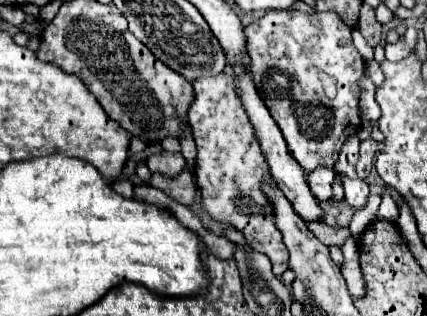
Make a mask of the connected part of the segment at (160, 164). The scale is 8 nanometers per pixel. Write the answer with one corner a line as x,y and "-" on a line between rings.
168,152
162,156
158,156
158,154
150,156
146,164
148,164
150,172
160,172
166,178
176,178
186,168
182,154
168,154

